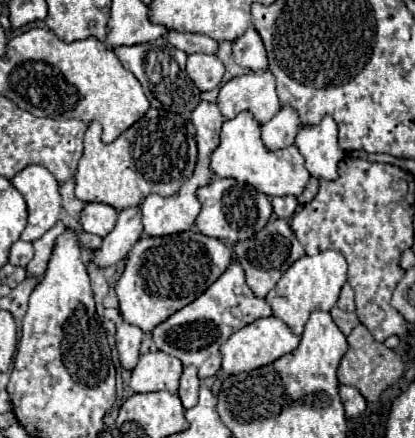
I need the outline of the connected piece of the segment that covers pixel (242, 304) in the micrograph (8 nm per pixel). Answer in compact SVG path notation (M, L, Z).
M232 261L230 267L224 271L224 275L220 275L220 279L214 285L210 285L196 301L192 301L190 305L182 307L174 315L170 315L166 321L156 325L152 339L160 351L178 357L184 367L196 365L198 377L204 379L204 377L216 375L220 369L222 357L218 349L222 341L226 341L232 333L246 327L248 323L262 317L270 317L270 315L272 315L272 309L266 303L266 299L258 299L252 293L252 289L244 281L242 267L238 265L238 261Z

